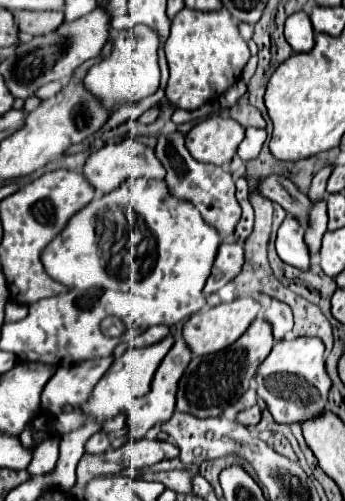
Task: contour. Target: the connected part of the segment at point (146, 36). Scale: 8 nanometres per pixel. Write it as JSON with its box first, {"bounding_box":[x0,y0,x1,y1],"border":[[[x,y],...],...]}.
{"bounding_box":[85,25,159,111],"border":[[[133,25],[127,31],[121,31],[115,41],[111,53],[93,65],[85,75],[85,87],[101,99],[107,109],[117,111],[129,101],[139,101],[147,95],[153,95],[159,87],[159,63],[157,63],[159,37],[153,29],[145,25]]]}

